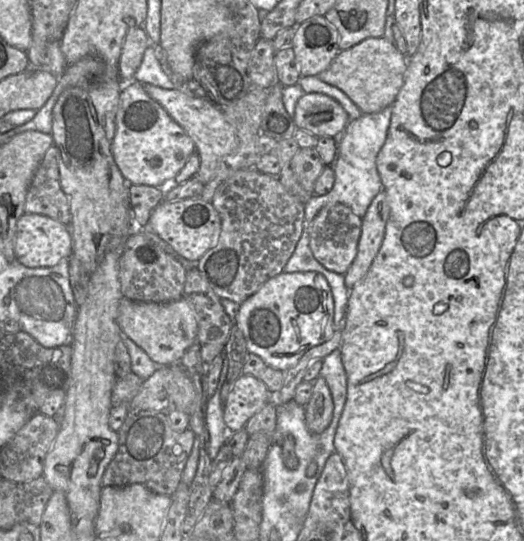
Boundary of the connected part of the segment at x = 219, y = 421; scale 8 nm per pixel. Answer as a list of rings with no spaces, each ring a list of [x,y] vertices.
[[[221,386],[205,402],[205,420],[209,433],[207,442],[207,454],[211,460],[214,460],[219,453],[220,448],[225,444],[230,432],[223,419]]]

